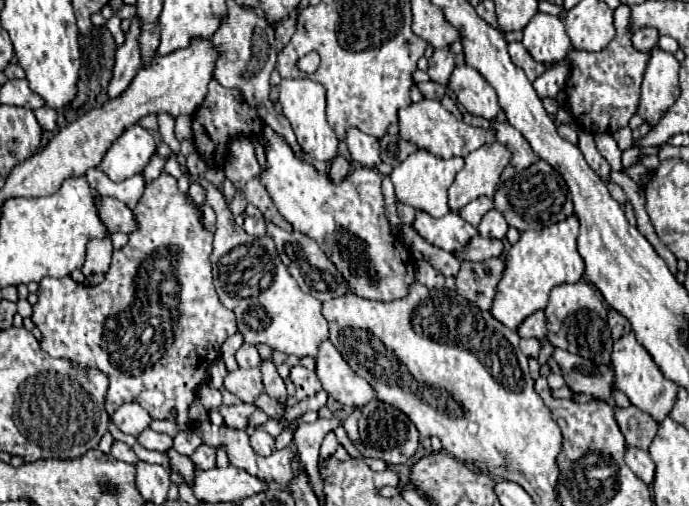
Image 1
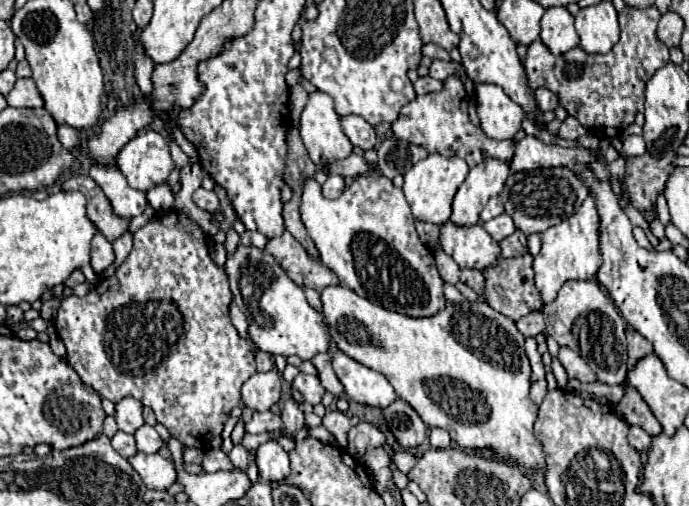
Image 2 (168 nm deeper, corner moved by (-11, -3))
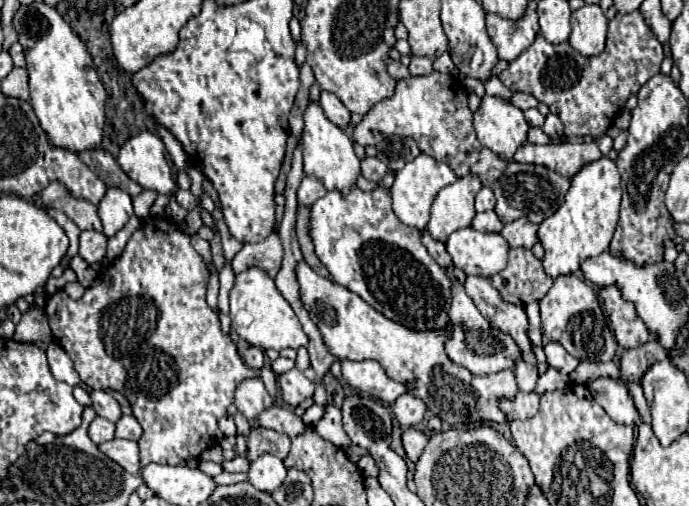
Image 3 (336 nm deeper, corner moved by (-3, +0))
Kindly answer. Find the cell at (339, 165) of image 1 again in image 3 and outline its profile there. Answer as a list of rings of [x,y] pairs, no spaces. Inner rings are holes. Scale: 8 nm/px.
[[[304,177],[302,183],[300,183],[300,187],[298,187],[298,201],[300,201],[302,205],[310,207],[310,205],[312,205],[316,199],[320,199],[324,193],[326,193],[326,189],[324,189],[324,185],[322,185],[320,181],[310,179],[310,177]]]

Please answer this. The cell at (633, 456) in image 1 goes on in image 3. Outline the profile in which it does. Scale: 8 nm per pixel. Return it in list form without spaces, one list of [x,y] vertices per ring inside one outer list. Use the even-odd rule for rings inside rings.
[[[596,379],[590,387],[594,399],[604,407],[604,411],[610,415],[612,421],[620,423],[620,425],[640,425],[642,419],[626,391],[626,387],[622,385],[622,381],[616,379]]]

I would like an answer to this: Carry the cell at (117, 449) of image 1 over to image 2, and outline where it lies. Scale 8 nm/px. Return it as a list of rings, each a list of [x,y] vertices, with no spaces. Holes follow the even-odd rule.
[[[118,430],[112,438],[110,438],[110,444],[112,444],[112,448],[120,454],[120,456],[124,456],[124,458],[130,458],[130,456],[134,456],[138,450],[136,450],[136,442],[134,442],[134,436],[132,434],[124,434],[122,430]]]

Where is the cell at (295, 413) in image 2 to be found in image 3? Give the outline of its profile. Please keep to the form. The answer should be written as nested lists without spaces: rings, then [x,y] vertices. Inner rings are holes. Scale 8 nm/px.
[[[252,431],[248,449],[246,449],[246,459],[252,461],[266,451],[284,459],[290,451],[290,437],[284,433],[278,433],[278,431]]]

